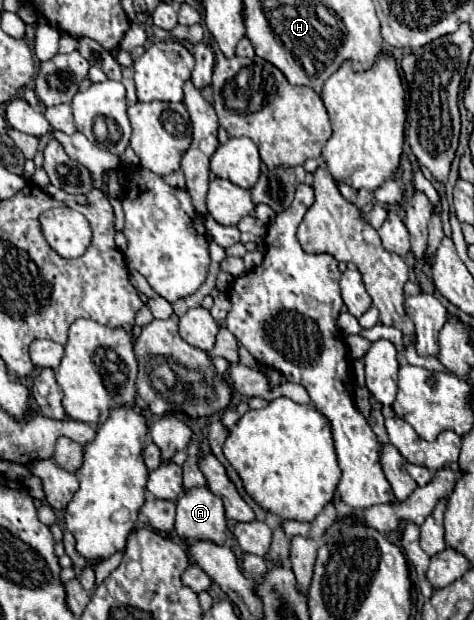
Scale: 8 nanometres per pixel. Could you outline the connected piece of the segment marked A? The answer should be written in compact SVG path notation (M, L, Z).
M206 485L186 489L176 501L176 533L182 539L204 537L222 545L226 541L226 515L218 495Z

